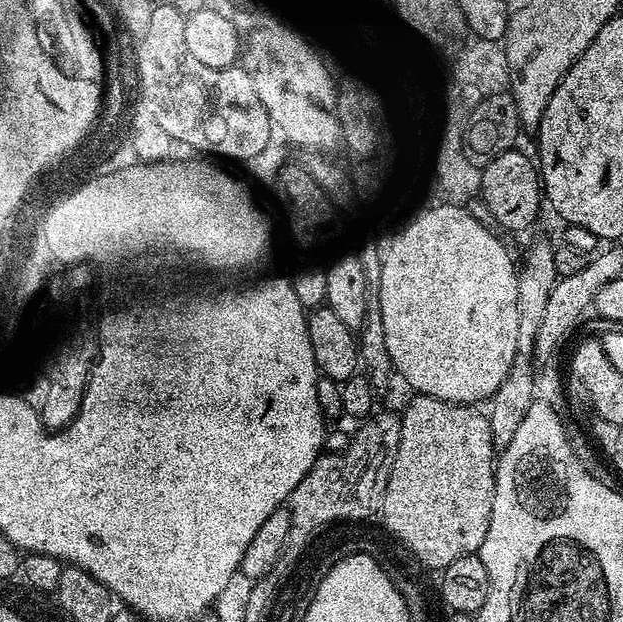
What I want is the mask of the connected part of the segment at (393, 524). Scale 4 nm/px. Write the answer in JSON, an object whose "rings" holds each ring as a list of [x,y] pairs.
{"rings":[[[417,394],[410,400],[409,407],[399,414],[399,448],[387,480],[379,518],[385,521],[392,537],[409,542],[418,563],[430,566],[434,572],[455,564],[459,556],[477,554],[491,524],[491,504],[497,483],[495,451],[489,419],[477,410],[480,409],[469,404],[444,402],[426,394]]]}

